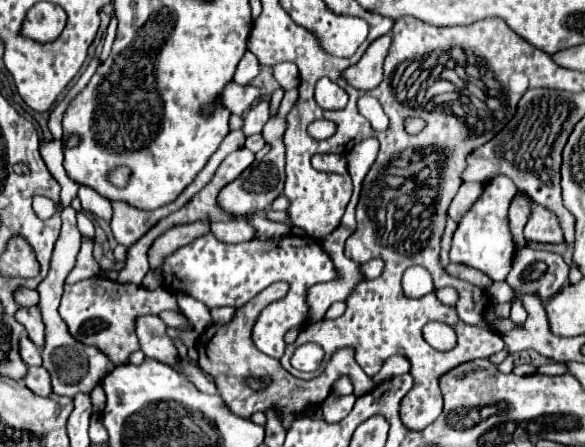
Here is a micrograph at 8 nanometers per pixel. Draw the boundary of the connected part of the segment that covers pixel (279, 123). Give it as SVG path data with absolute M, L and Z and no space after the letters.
M297 87L285 91L285 97L283 97L283 101L279 105L277 115L273 115L267 121L267 125L263 127L263 139L271 147L269 153L261 161L255 161L251 167L247 167L237 177L237 181L223 187L223 191L219 193L219 205L225 211L229 211L233 215L249 215L249 213L255 213L255 211L265 211L283 193L283 185L285 185L285 143L283 143L283 133L285 133L285 127L287 127L285 117L291 111L291 107L295 105L297 97L299 97Z

